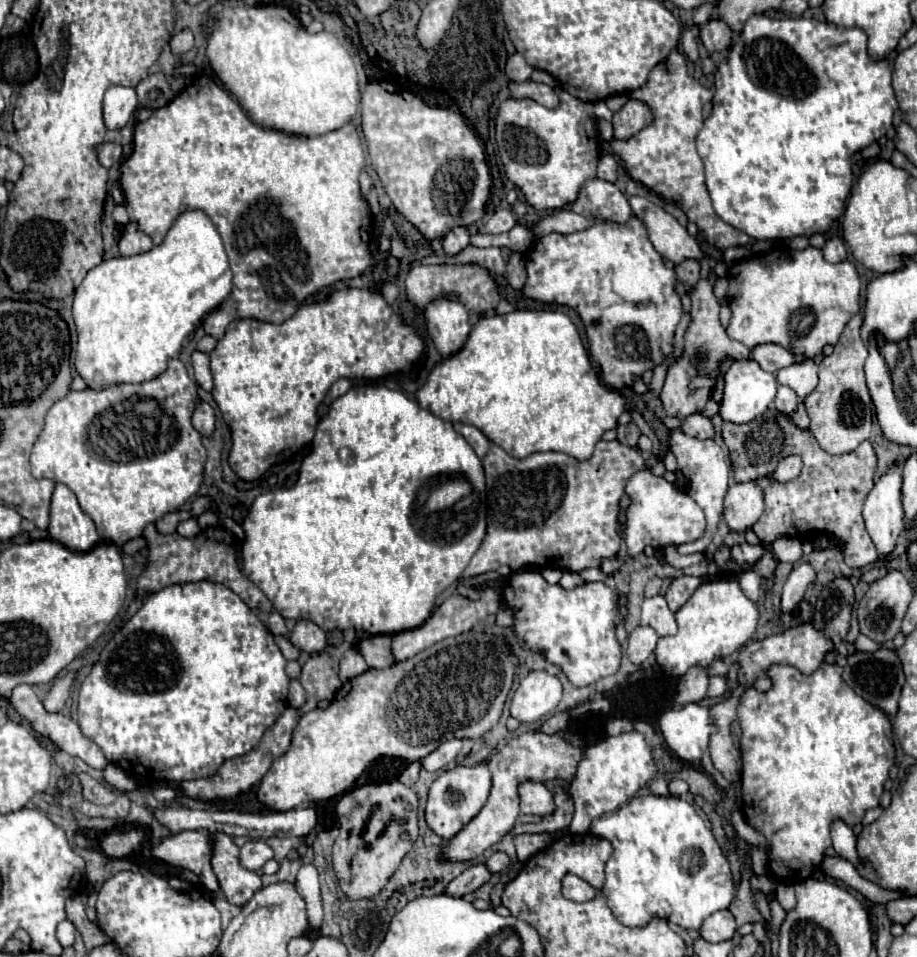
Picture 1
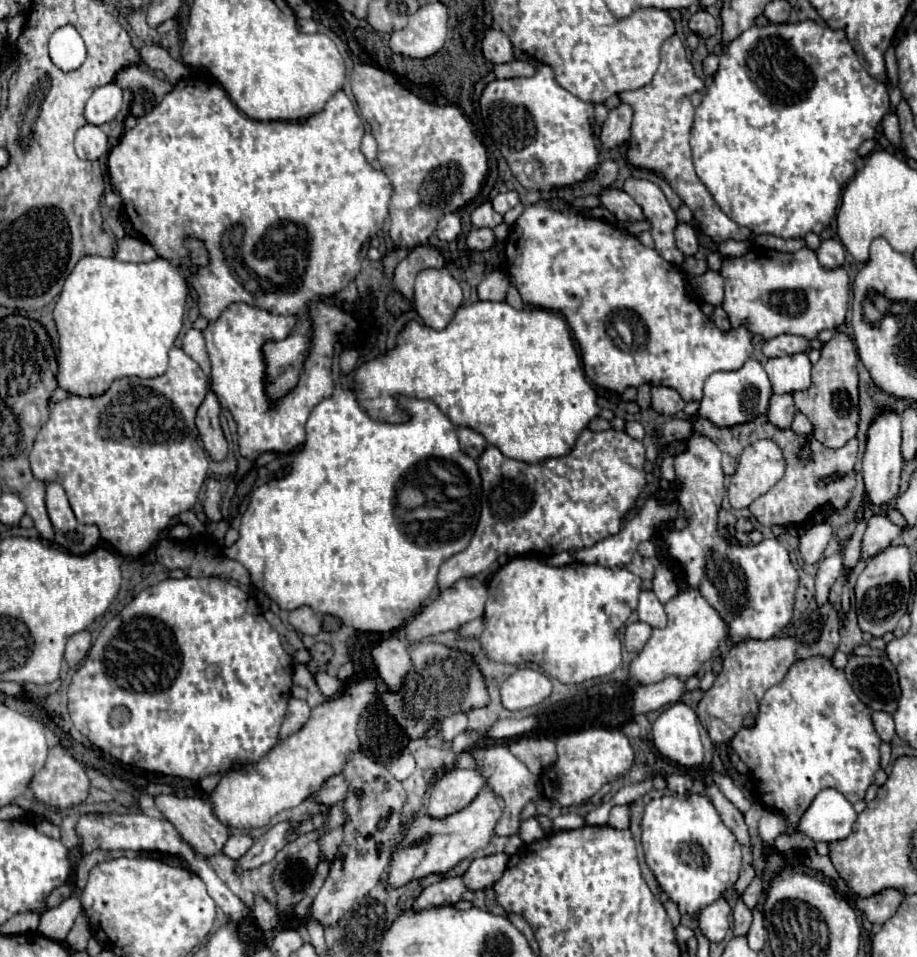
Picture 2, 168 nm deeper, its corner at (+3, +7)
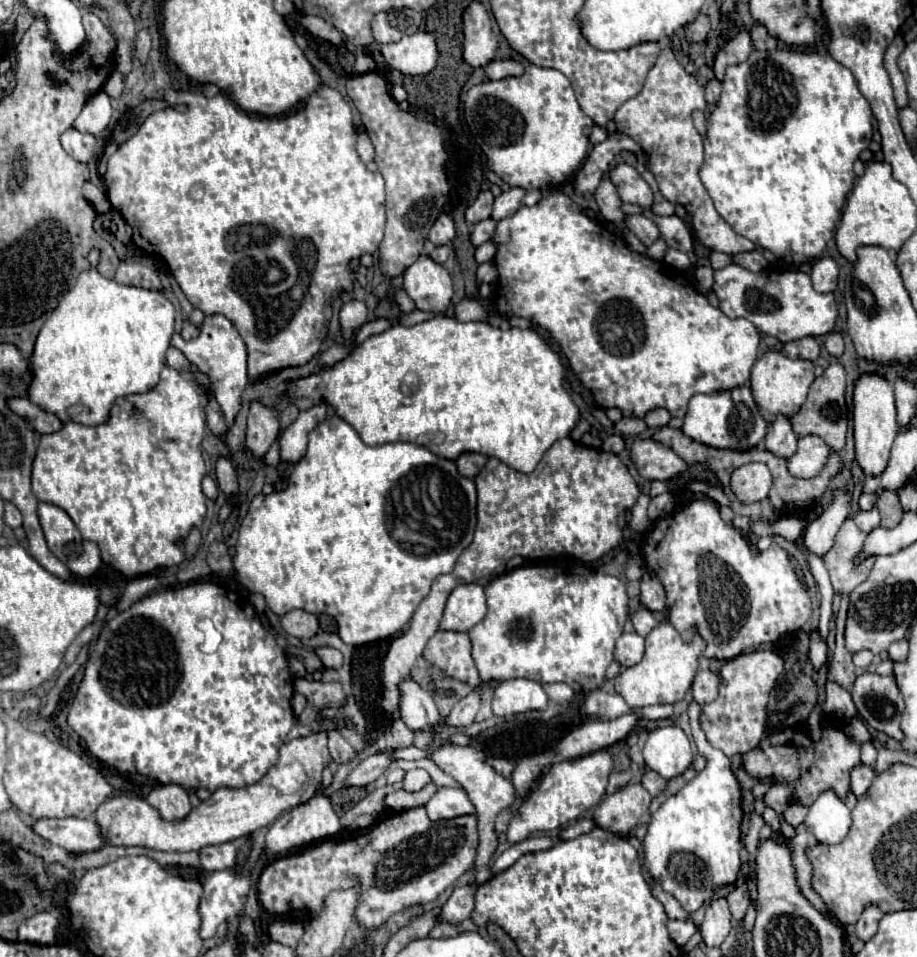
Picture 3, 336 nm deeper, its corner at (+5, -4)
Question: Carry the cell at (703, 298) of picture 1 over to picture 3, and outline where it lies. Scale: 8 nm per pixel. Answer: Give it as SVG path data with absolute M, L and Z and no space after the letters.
M657 408L657 410L649 412L643 420L649 428L661 428L661 426L667 426L667 422L671 420L671 414L665 408Z

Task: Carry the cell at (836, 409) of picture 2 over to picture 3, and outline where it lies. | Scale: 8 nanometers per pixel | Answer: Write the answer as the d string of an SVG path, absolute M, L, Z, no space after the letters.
M831 364L823 376L815 378L807 402L801 406L801 410L791 418L793 432L797 436L821 436L833 450L841 450L845 446L845 434L847 434L847 404L845 404L845 370L841 364Z

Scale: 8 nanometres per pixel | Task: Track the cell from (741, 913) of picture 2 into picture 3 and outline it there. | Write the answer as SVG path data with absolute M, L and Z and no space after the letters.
M747 882L735 886L729 896L729 908L731 908L731 914L735 920L743 920L745 912L747 912L747 906L749 906L749 890L747 890Z

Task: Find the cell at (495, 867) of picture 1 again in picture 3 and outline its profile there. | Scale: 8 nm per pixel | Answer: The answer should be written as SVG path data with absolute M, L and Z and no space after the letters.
M463 886L463 888L455 888L451 898L443 904L437 922L449 922L453 926L459 926L465 918L471 916L473 906L475 906L475 886Z

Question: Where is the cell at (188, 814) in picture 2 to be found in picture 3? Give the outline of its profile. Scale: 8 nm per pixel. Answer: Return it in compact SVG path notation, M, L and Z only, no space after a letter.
M159 784L155 786L147 800L165 816L167 820L179 820L181 816L189 814L189 796L187 790L179 784Z

